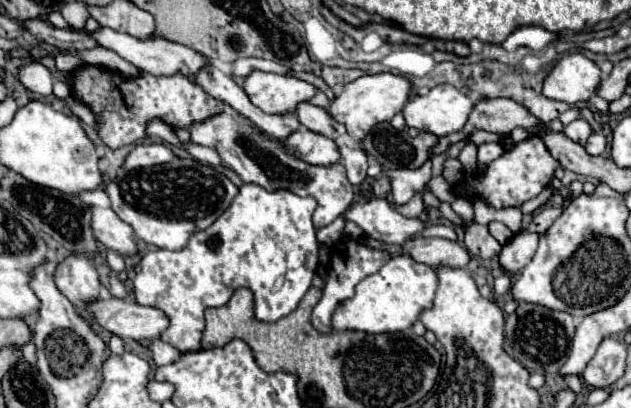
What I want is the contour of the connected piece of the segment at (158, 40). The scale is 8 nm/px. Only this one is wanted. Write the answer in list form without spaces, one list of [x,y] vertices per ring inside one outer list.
[[[101,26],[99,30],[89,32],[89,36],[97,44],[115,50],[121,58],[125,58],[127,62],[131,62],[139,70],[143,70],[147,74],[155,74],[155,76],[173,76],[173,74],[179,74],[179,72],[189,76],[189,74],[195,74],[199,68],[203,68],[207,64],[207,60],[201,54],[197,54],[195,50],[191,50],[187,46],[181,46],[177,42],[169,42],[169,40],[165,40],[161,36],[155,36],[155,34],[141,40],[141,38],[133,38],[131,34],[121,34],[117,30],[109,30],[109,28]]]

